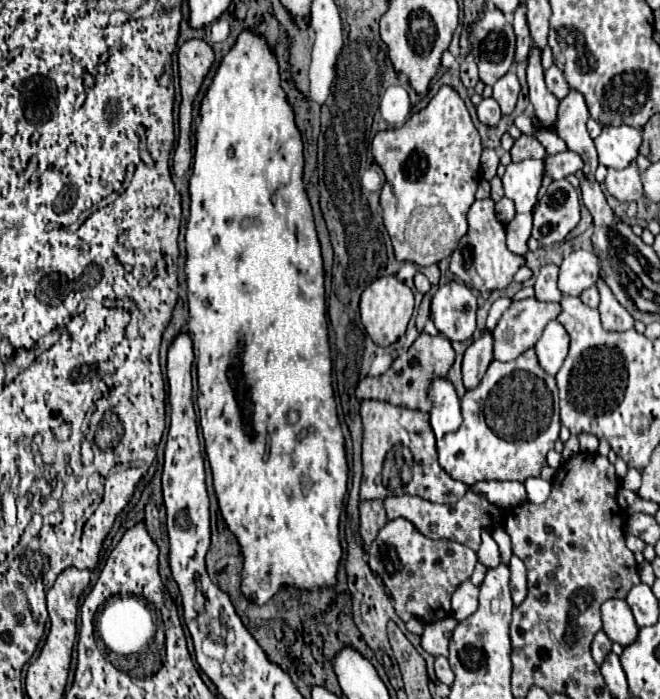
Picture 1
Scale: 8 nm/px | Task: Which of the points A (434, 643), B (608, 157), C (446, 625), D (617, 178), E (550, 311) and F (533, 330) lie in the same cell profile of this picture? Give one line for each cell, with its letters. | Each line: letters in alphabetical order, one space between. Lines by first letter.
A C
B
D
E F

